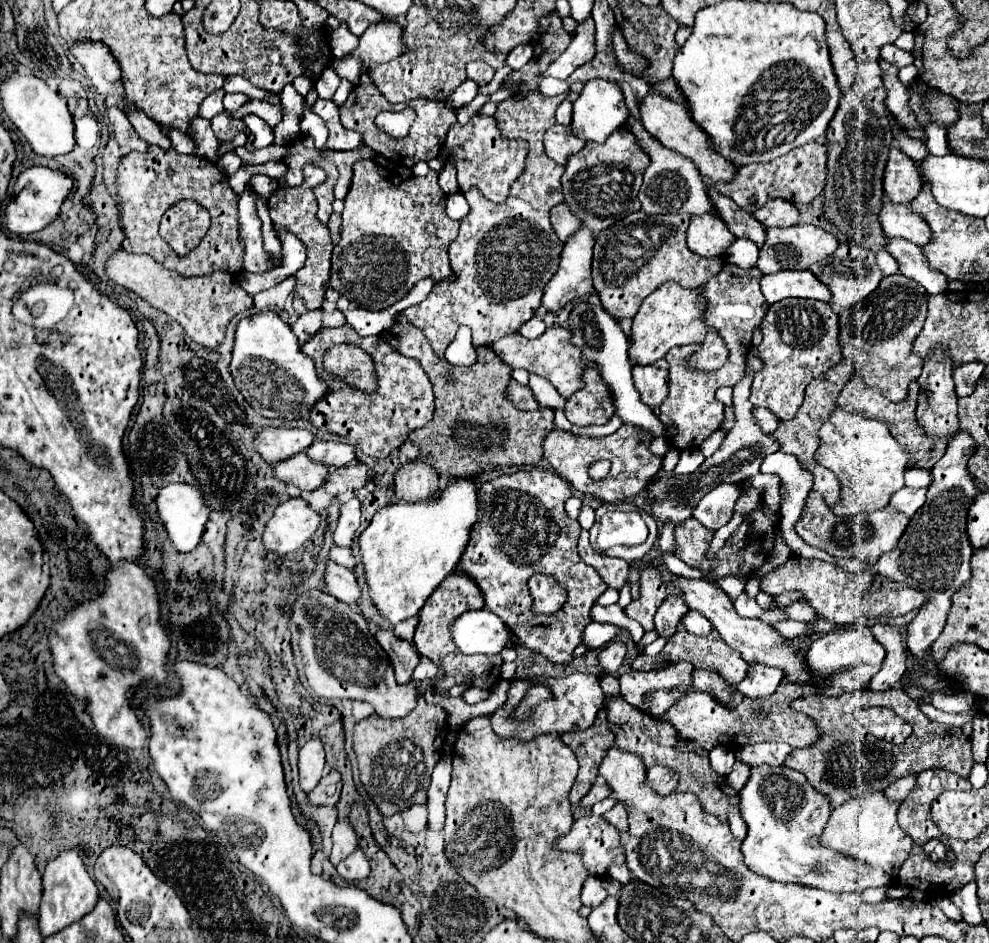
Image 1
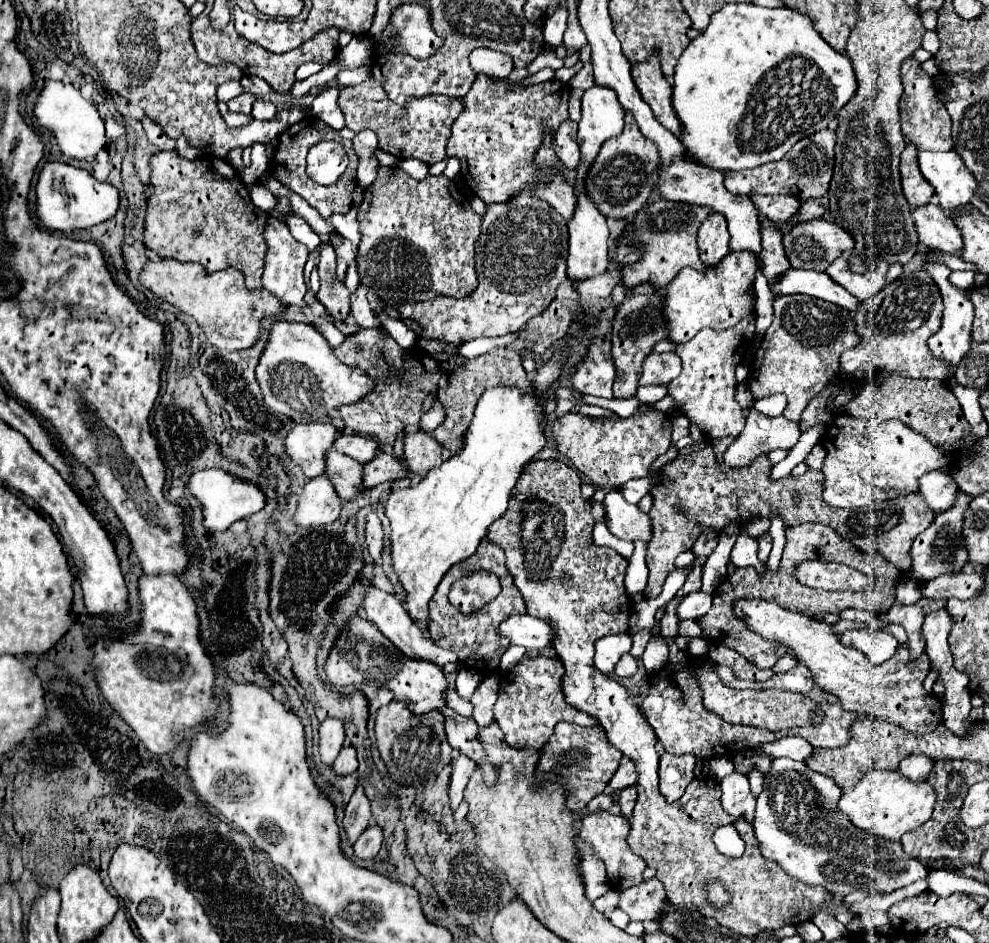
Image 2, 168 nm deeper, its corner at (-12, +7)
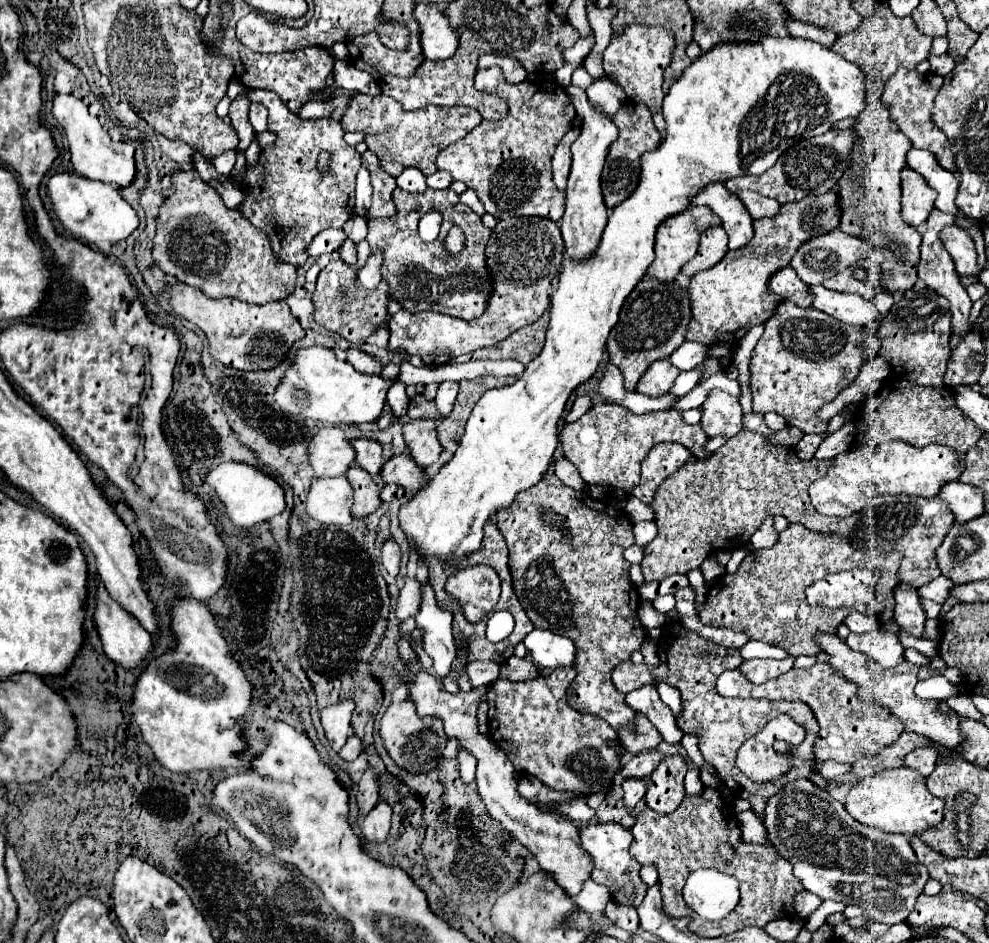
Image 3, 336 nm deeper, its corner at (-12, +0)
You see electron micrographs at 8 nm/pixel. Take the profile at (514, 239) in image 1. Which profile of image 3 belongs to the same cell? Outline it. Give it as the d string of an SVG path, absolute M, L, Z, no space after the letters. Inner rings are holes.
M507 218L497 222L485 248L487 266L493 274L493 294L485 314L477 320L451 318L439 312L411 314L399 310L389 320L389 352L417 354L423 364L449 364L453 358L505 340L519 328L533 324L549 310L553 278L561 270L563 238L559 226L547 218Z

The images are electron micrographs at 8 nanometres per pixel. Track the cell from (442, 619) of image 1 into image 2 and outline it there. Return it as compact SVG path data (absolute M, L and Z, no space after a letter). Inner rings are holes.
M487 541L487 543L481 543L481 547L477 549L475 555L477 555L477 559L473 559L473 557L469 559L469 573L477 573L481 569L489 569L491 573L497 573L497 577L501 577L501 593L497 595L497 599L493 599L489 605L485 605L485 609L477 609L477 613L473 613L473 615L457 613L457 609L453 609L453 605L449 605L447 595L449 595L453 581L465 577L463 575L465 571L449 571L445 575L445 579L441 581L441 585L437 587L433 601L429 603L429 633L431 633L431 639L433 639L435 645L439 645L443 649L451 649L453 653L457 653L459 661L465 667L471 667L481 675L493 675L499 669L501 655L507 651L507 649L501 649L501 647L509 645L507 639L497 635L497 625L499 625L501 619L505 619L509 615L525 613L525 605L523 605L523 599L521 599L521 593L513 585L513 577L509 575L507 567L505 567L503 551L497 545L493 545L491 541Z

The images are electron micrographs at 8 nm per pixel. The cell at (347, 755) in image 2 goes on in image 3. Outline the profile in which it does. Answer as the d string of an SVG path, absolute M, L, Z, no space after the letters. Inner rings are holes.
M351 734L349 740L347 740L347 744L339 750L339 756L341 756L343 760L351 762L351 760L355 760L359 754L361 754L361 740L359 740L355 734Z

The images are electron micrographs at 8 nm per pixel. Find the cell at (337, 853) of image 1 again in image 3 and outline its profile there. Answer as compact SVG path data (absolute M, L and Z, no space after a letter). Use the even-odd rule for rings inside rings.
M367 768L365 774L361 776L355 798L357 798L357 806L359 806L359 820L363 820L369 814L369 810L375 808L375 804L379 800L379 784L377 784L377 778L371 768Z

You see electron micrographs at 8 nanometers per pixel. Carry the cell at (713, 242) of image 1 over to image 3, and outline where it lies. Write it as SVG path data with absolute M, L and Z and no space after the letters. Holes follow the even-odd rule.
M721 226L707 228L701 234L701 242L699 242L697 256L683 266L681 274L695 276L697 272L715 266L725 254L727 254L727 232Z

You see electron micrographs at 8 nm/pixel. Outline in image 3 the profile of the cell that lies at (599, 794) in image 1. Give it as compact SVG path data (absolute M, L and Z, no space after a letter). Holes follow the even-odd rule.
M657 750L639 752L621 768L621 776L623 778L649 778L649 774L653 772L653 768L657 768L657 764L663 760L663 756L665 754L661 754Z

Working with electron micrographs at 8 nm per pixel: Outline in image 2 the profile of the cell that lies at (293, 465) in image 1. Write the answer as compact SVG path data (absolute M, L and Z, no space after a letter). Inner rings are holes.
M331 449L329 457L325 457L325 475L333 481L333 487L343 501L349 501L355 493L361 491L359 487L363 477L363 465L347 455Z

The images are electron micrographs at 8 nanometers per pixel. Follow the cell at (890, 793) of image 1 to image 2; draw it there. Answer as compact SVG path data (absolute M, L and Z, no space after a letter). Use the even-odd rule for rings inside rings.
M909 755L901 761L899 765L899 771L903 773L903 777L907 777L909 781L913 783L919 783L919 781L927 781L927 775L933 767L933 761L929 757L923 757L923 755Z

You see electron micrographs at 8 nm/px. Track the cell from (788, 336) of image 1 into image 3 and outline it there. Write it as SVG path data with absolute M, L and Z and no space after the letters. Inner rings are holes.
M783 300L775 316L765 324L765 332L751 352L749 370L751 370L753 410L777 412L787 420L789 426L795 426L805 434L825 434L829 424L817 416L819 408L835 400L841 388L845 388L845 384L851 384L857 378L861 366L877 356L880 348L881 342L875 331L841 324L839 320L833 320L833 316L825 316L825 312L819 312L815 308L799 308L793 302Z

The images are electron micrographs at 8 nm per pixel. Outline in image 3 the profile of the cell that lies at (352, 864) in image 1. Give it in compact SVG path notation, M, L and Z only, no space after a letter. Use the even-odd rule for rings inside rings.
M379 800L377 806L361 820L361 830L369 842L383 842L391 826L391 806L385 800Z

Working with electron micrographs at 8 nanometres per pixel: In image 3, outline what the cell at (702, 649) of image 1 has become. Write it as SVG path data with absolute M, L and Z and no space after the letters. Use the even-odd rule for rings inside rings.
M789 524L787 530L779 532L775 546L753 550L745 556L735 574L719 576L721 580L711 584L699 618L703 624L731 628L735 632L749 634L753 640L783 646L789 656L819 654L821 648L815 644L815 634L835 634L851 610L825 614L825 608L813 608L805 602L805 588L829 572L857 568L859 554L863 554L863 550L851 548L851 544L841 536L821 536L819 532L809 532L801 524Z

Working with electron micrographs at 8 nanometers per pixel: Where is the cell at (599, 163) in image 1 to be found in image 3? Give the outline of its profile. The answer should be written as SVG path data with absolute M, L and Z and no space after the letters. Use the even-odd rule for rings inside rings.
M625 102L623 108L611 116L611 120L619 128L619 138L609 148L605 168L603 168L603 178L601 178L607 208L617 206L619 202L623 202L625 198L631 196L631 192L637 188L637 182L639 182L639 172L641 172L639 156L643 152L655 150L657 144L661 142L661 134L655 128L655 124L651 120L651 112L649 112L649 108L645 104Z

